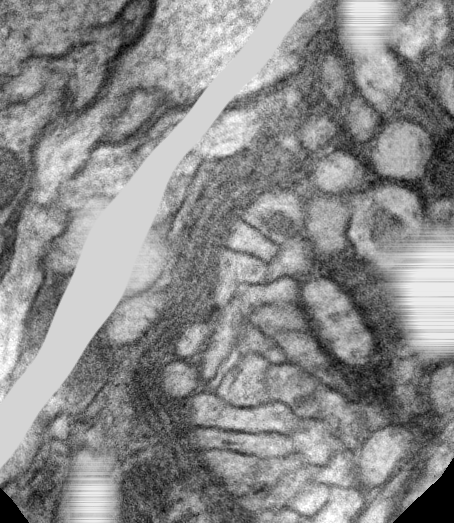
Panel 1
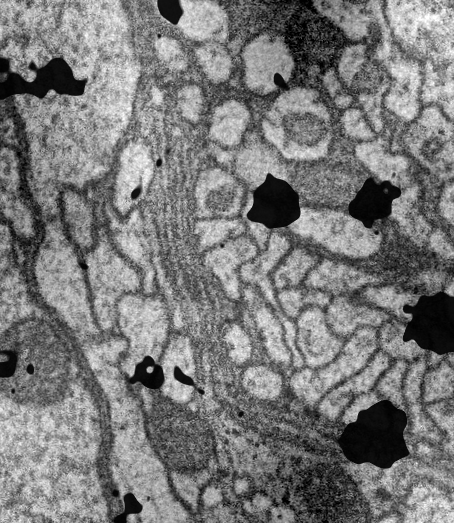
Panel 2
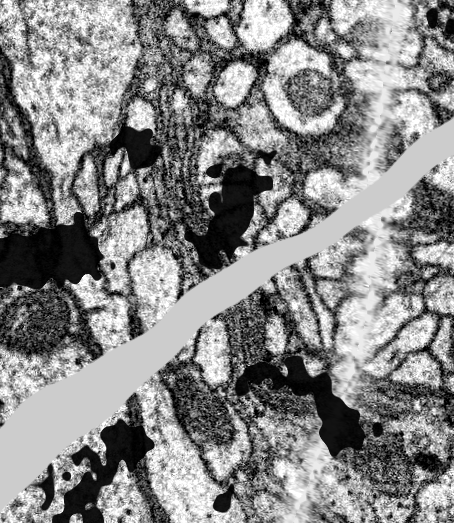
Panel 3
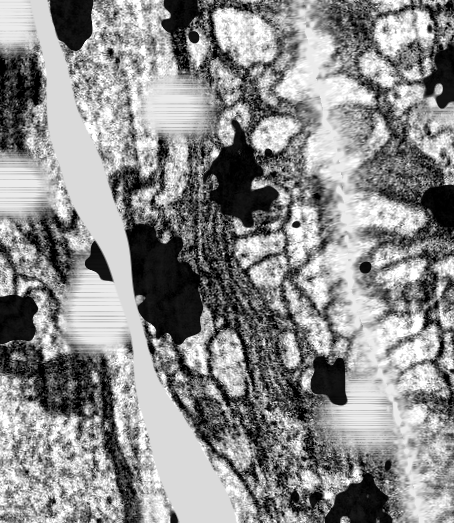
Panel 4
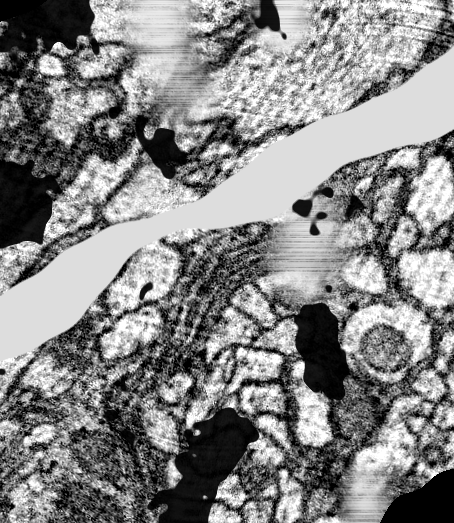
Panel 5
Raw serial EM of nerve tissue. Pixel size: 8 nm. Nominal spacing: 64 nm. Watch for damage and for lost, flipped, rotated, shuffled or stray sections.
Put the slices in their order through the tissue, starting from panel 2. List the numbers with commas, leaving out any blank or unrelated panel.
2, 1, 3, 5, 4

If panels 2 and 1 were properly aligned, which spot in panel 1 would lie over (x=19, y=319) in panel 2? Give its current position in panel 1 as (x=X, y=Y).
(x=4, y=146)

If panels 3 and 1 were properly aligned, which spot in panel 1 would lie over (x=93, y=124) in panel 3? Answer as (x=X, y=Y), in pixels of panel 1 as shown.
(x=190, y=74)

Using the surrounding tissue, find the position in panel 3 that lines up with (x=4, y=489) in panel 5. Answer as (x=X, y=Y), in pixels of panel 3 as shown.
(x=328, y=507)

